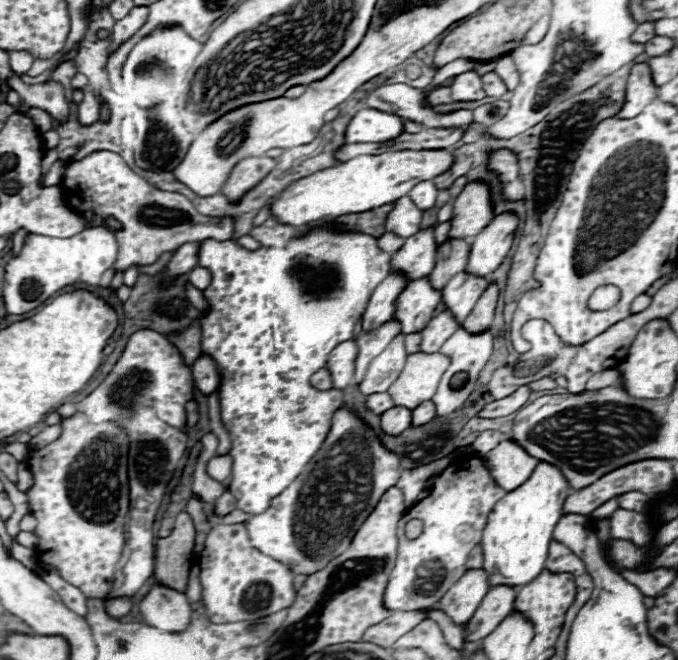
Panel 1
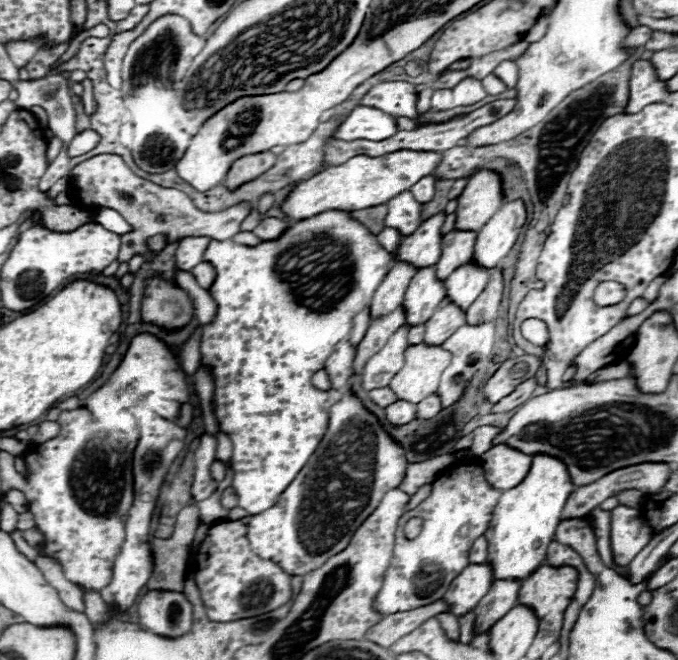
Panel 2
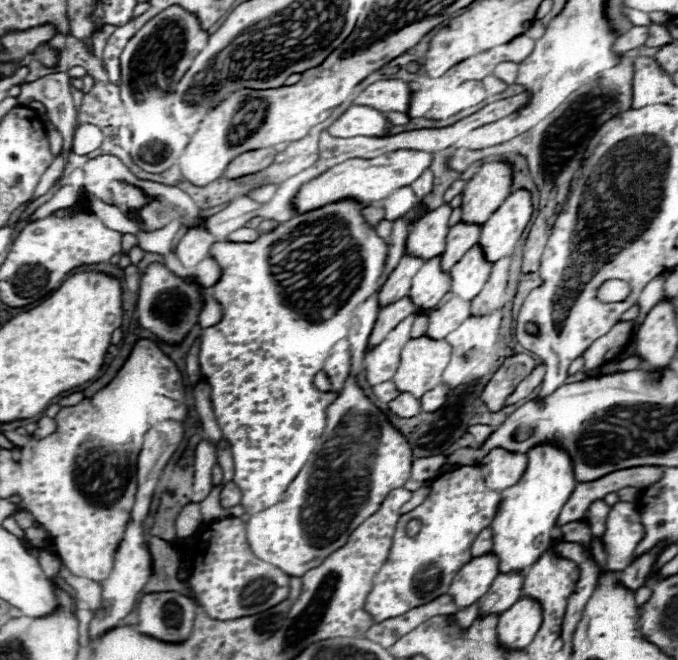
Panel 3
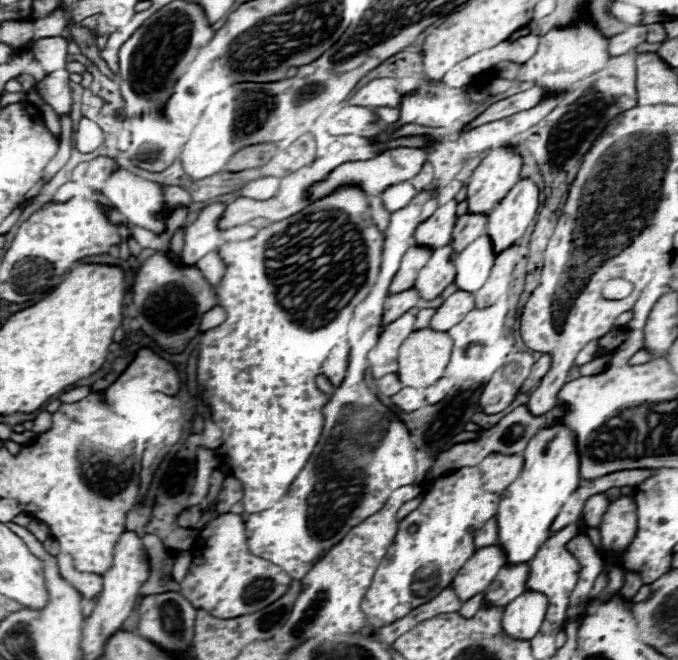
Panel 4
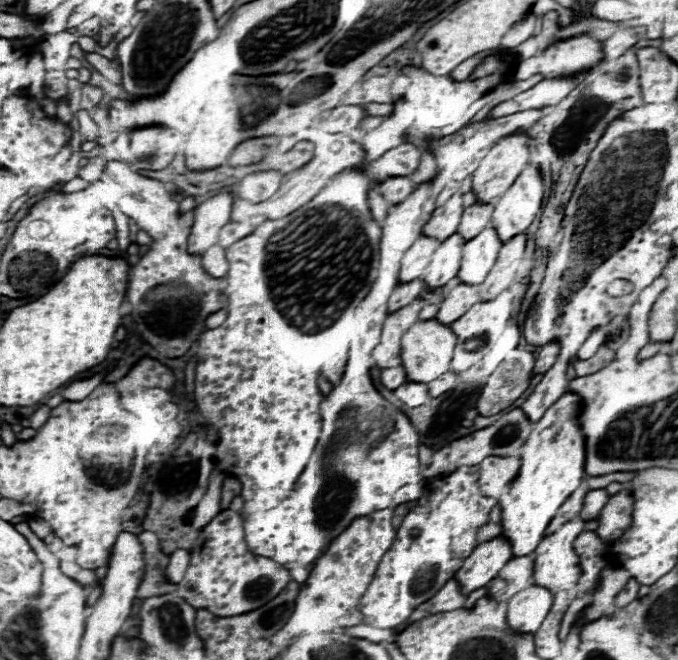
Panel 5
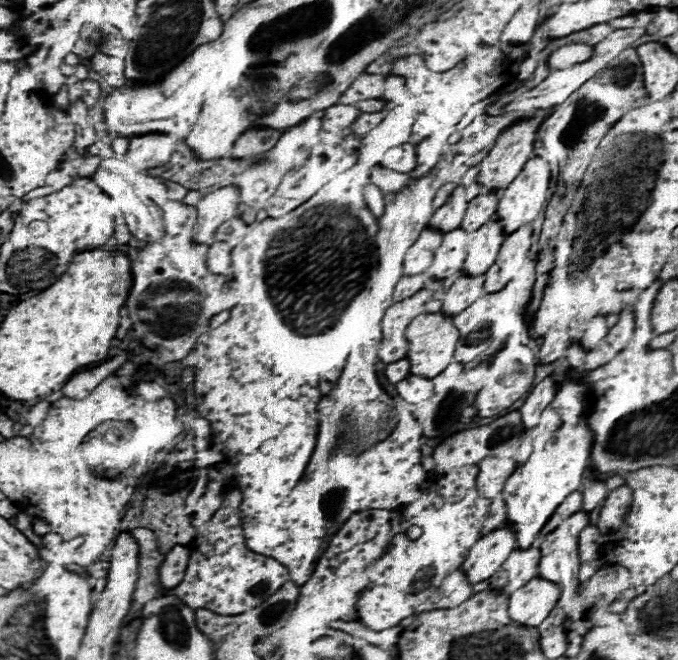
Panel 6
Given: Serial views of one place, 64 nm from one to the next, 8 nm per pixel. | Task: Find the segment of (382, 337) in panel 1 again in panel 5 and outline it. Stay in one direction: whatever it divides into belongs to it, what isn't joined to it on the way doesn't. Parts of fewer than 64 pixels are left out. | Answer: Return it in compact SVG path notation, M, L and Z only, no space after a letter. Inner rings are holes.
M414 280L410 284L394 288L394 294L390 296L390 302L388 302L388 314L402 310L402 306L408 306L410 302L414 302L414 298L420 298L422 292L424 292L422 280Z

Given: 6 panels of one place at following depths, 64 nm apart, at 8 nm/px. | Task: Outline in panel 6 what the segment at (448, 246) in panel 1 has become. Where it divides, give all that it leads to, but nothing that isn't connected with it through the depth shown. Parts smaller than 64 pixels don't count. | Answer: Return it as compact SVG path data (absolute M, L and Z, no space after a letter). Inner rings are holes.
M492 194L478 196L476 200L472 200L472 202L468 204L460 228L462 228L466 234L474 234L474 232L480 230L486 222L494 220L494 212L496 212L496 198L494 198Z

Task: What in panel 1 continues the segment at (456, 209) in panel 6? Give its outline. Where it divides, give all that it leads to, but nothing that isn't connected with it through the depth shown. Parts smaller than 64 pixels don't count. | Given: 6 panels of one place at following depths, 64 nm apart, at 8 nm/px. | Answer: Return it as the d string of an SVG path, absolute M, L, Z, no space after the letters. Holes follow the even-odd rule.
M434 228L420 230L418 234L404 240L404 246L392 254L390 258L392 270L402 270L406 280L426 278L436 262L436 240Z

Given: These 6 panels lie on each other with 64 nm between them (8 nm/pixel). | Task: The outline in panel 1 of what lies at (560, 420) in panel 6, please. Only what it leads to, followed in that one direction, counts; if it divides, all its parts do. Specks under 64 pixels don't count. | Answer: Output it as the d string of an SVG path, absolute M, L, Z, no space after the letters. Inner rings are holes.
M540 462L528 482L518 486L518 490L508 492L494 506L480 542L484 556L482 568L488 574L490 588L522 588L542 574L548 558L548 546L552 542L552 532L562 516L562 504L568 496L568 490L570 486L562 472L556 466Z

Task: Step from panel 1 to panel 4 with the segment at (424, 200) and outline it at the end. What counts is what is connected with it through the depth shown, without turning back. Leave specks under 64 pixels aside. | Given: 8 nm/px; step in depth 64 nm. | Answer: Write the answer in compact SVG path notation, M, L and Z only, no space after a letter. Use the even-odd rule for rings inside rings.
M426 162L424 166L422 166L422 170L412 178L412 186L418 190L418 192L422 192L422 190L426 190L428 186L430 186L430 182L432 182L432 178L434 178L434 170L432 170L432 164L430 162Z

